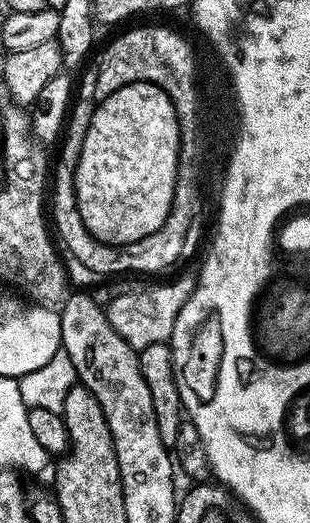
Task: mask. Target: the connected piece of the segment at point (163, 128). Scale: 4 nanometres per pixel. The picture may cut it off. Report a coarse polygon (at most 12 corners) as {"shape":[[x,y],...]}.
{"shape":[[126,81],[96,103],[73,185],[91,236],[127,245],[172,210],[175,104]]}

